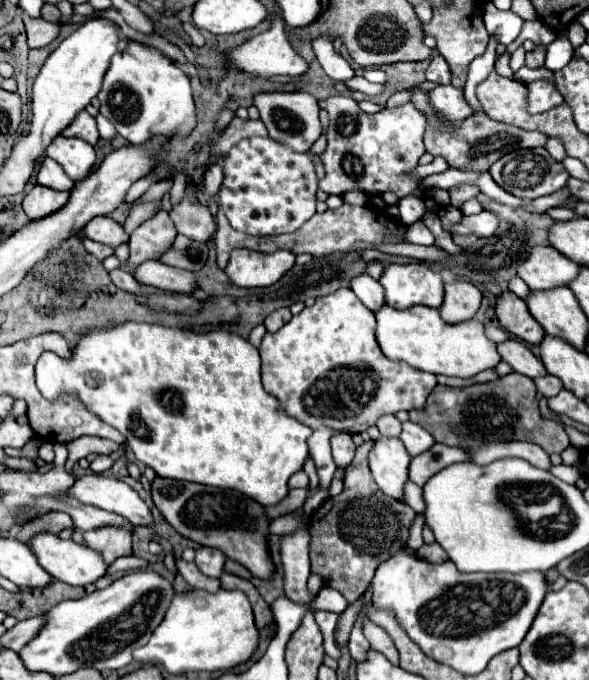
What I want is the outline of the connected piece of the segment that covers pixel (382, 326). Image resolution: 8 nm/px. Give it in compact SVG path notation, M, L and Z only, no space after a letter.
M384 305L374 315L376 341L382 353L392 361L402 361L414 369L422 369L434 375L452 377L472 377L484 369L492 369L500 361L496 343L486 337L484 327L474 319L458 325L448 325L442 321L438 309L424 305L414 305L404 311Z

